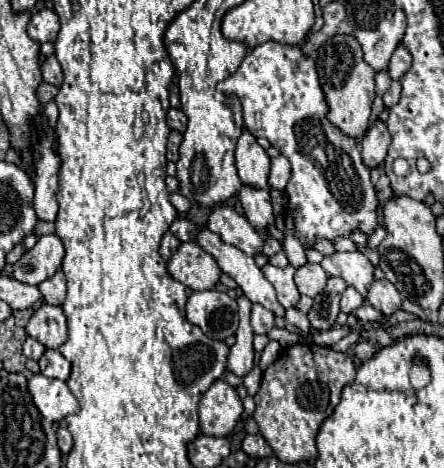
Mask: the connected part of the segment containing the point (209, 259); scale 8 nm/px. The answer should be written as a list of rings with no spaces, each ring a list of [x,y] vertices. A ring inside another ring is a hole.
[[[194,241],[180,243],[178,251],[168,261],[168,273],[192,291],[212,289],[220,279],[220,267],[212,255],[200,249]]]

